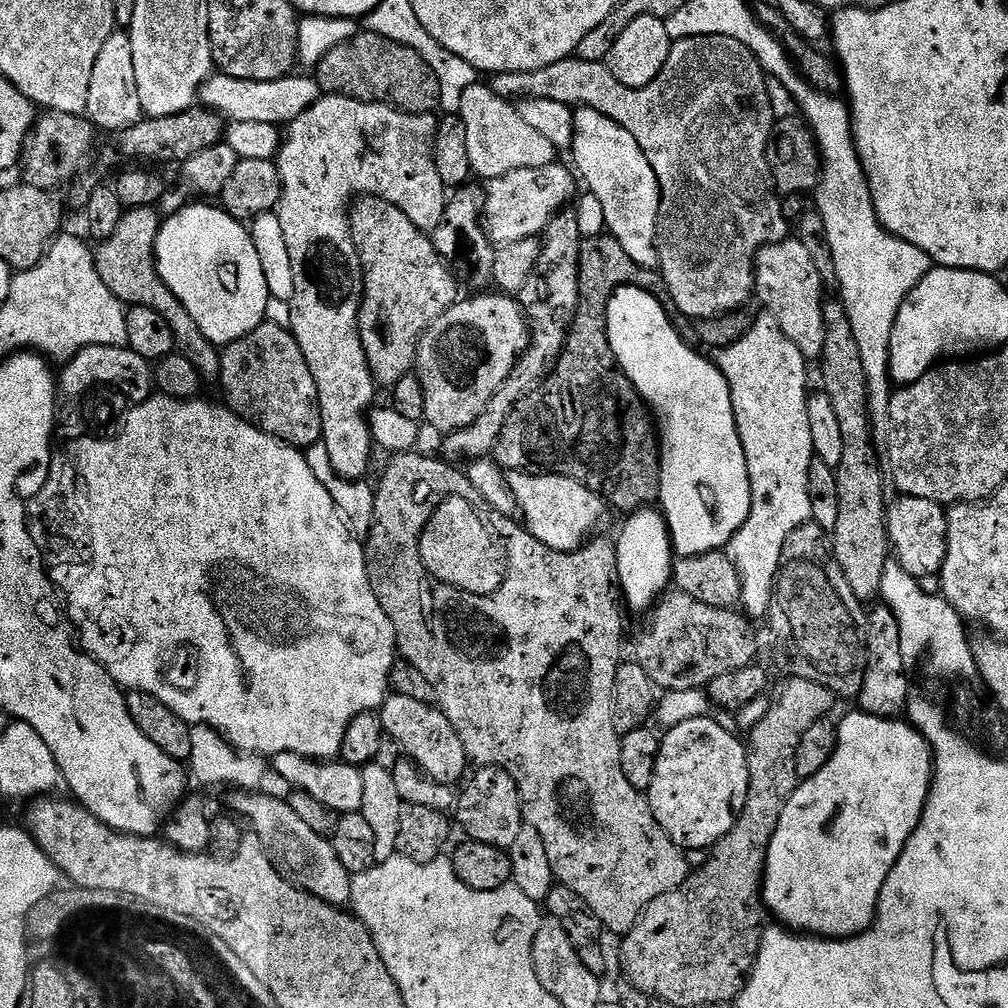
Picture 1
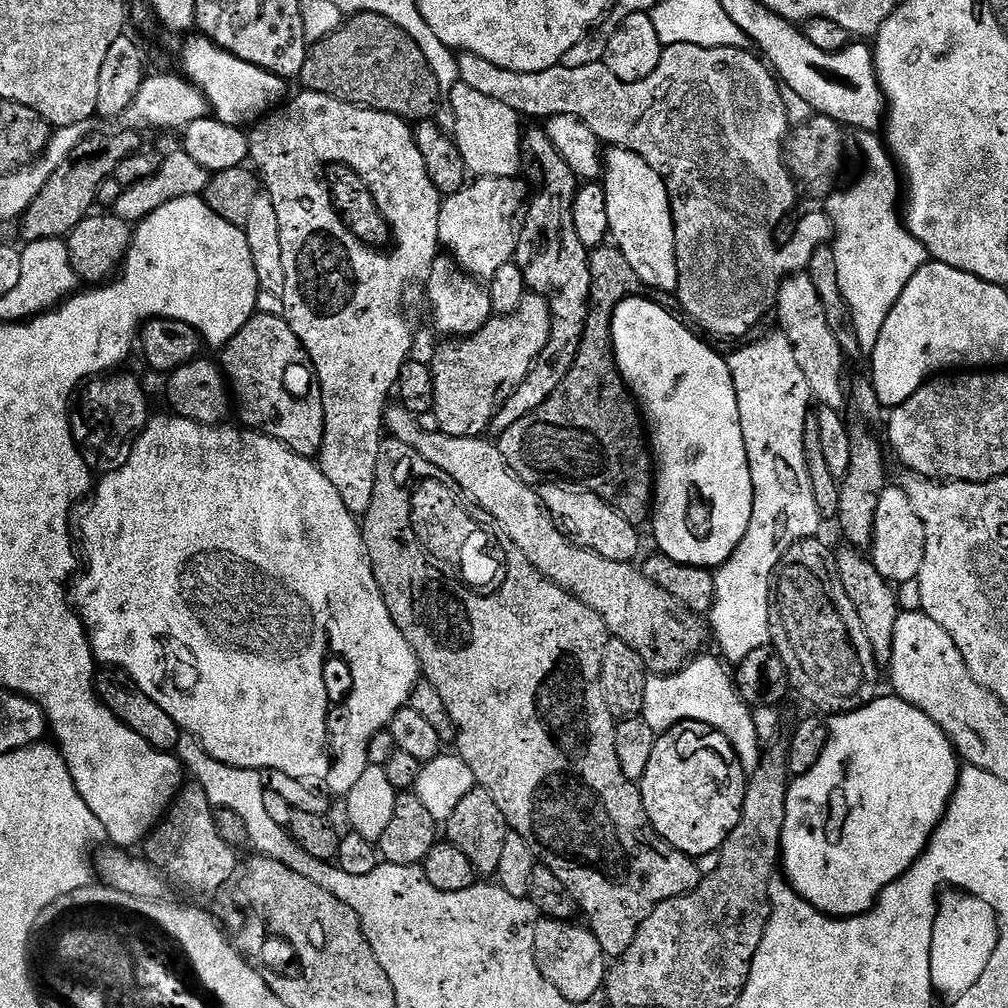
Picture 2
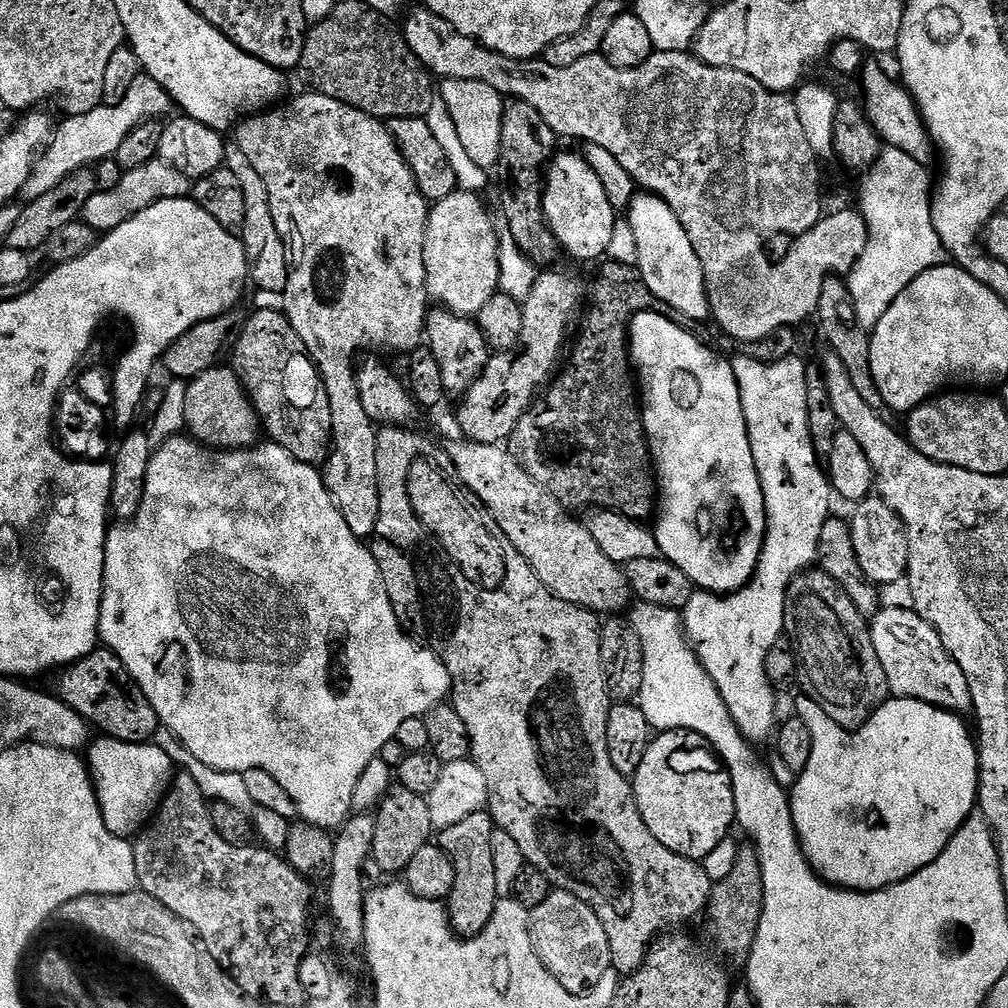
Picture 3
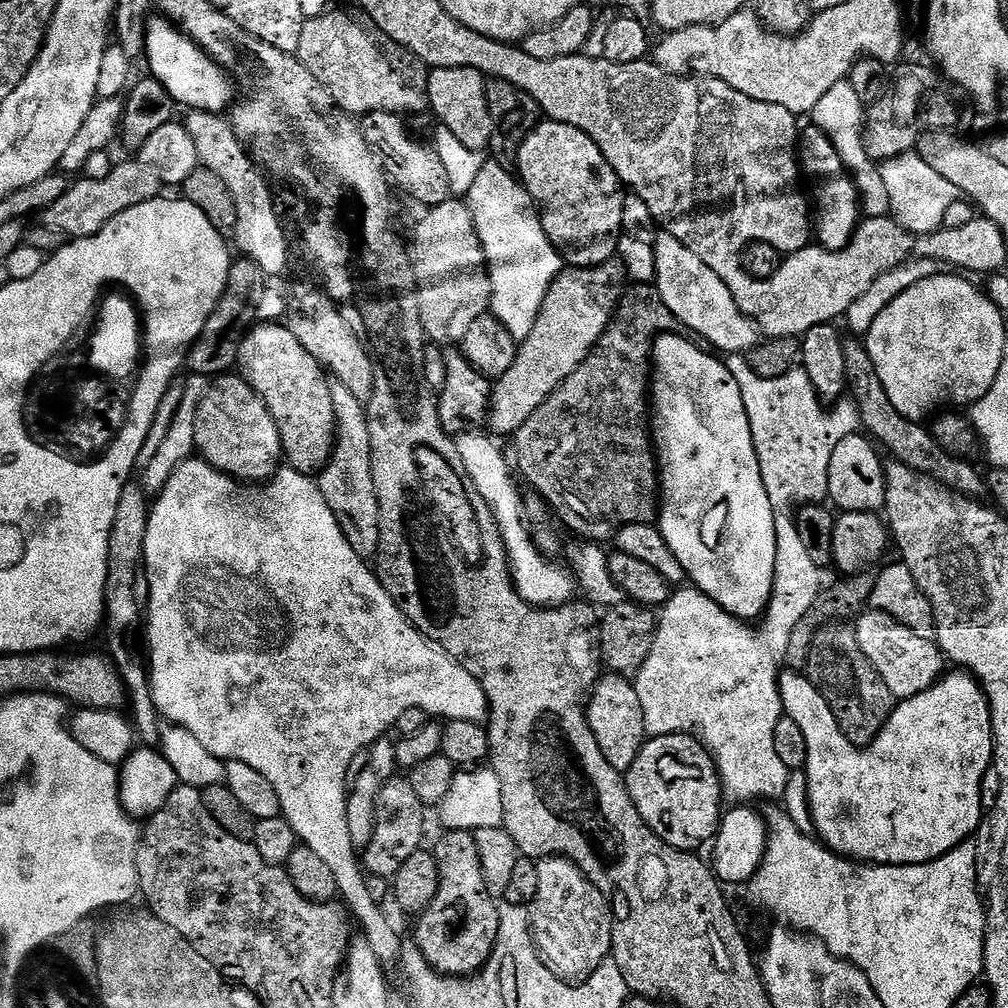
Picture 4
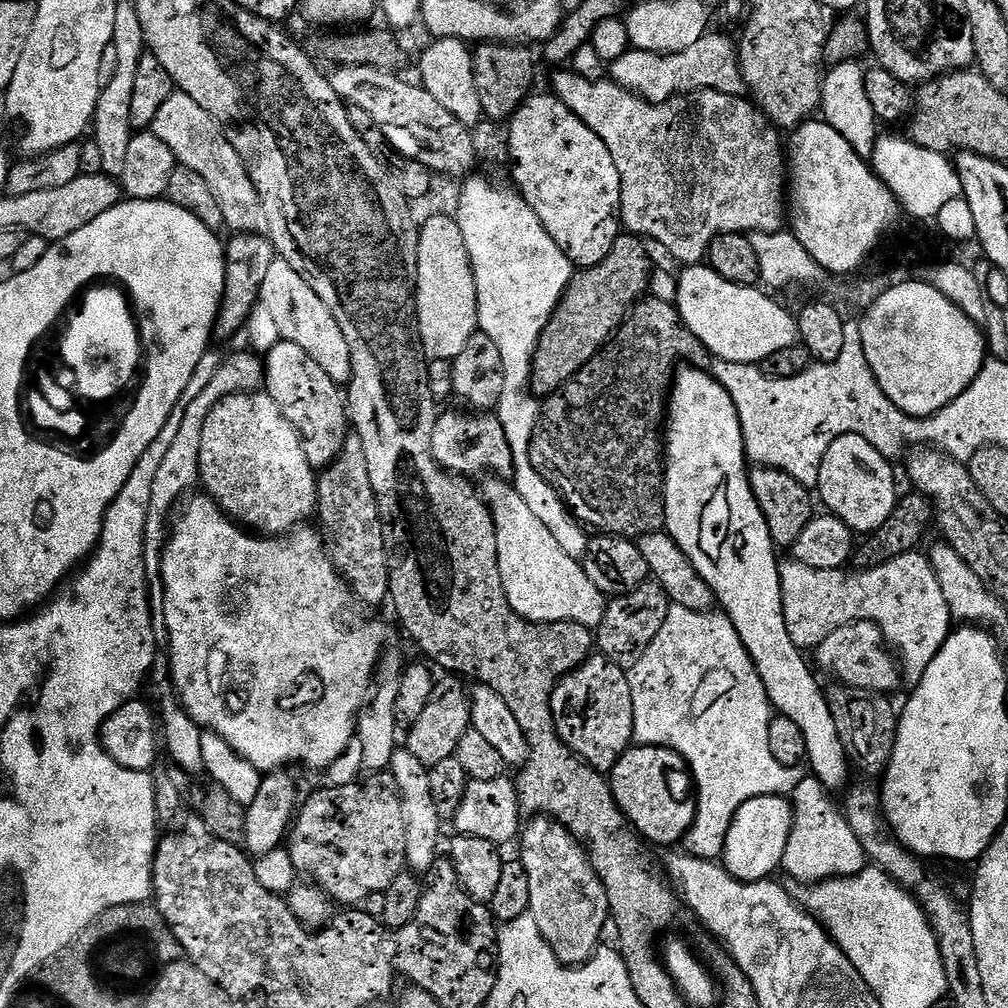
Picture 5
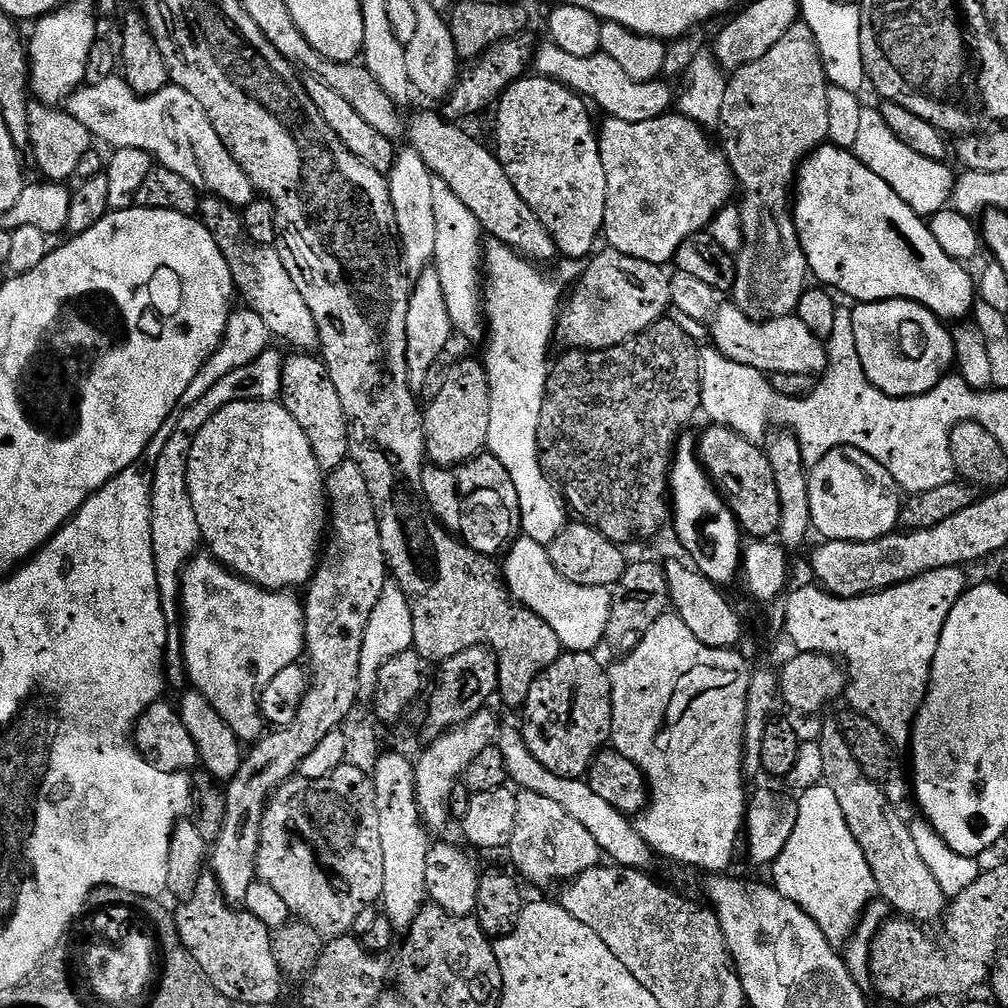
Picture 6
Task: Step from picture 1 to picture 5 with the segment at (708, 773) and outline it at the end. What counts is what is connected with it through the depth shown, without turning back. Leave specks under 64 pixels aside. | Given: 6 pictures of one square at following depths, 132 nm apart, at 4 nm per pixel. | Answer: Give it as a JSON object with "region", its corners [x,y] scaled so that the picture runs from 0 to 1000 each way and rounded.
{"region":[[[636,738],[621,743],[607,762],[605,777],[611,798],[622,816],[644,838],[671,839],[674,833],[676,836],[682,830],[687,813],[690,810],[688,779],[687,767],[683,765],[683,755],[677,753],[668,742]]]}

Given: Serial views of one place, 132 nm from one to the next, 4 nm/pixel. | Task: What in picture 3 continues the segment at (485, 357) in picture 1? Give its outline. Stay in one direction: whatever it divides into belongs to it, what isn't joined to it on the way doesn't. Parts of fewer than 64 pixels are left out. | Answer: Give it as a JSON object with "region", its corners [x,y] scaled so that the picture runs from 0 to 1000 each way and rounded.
{"region":[[[552,268],[537,269],[525,294],[518,299],[520,322],[510,352],[506,355],[505,350],[491,350],[480,364],[480,369],[455,398],[457,401],[454,401],[452,413],[460,428],[461,438],[499,441],[512,420],[533,396],[532,388],[549,376],[560,336],[563,333],[563,324],[575,306],[575,282],[563,270],[548,269]]]}

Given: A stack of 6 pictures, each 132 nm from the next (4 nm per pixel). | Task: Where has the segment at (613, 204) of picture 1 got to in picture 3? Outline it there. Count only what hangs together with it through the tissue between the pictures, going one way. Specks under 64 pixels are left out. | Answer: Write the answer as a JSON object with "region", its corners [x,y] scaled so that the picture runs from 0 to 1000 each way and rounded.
{"region":[[[632,192],[628,194],[627,203],[622,206],[621,214],[623,226],[627,229],[627,238],[631,241],[629,262],[634,269],[638,285],[644,286],[660,302],[660,307],[668,306],[663,308],[672,314],[680,313],[675,314],[680,318],[701,318],[704,311],[696,260],[692,252],[688,252],[688,244],[677,220],[673,220],[673,212],[665,208],[665,204],[656,194]]]}

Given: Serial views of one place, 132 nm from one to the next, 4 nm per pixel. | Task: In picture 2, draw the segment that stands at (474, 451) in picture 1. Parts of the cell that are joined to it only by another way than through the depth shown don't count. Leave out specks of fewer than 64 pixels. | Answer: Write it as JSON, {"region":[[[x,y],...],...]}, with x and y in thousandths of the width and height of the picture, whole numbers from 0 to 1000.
{"region":[[[539,126],[528,127],[525,131],[523,128],[522,151],[525,156],[528,154],[528,159],[532,162],[532,171],[536,174],[536,195],[529,200],[528,207],[526,207],[526,202],[523,209],[519,211],[510,260],[518,268],[525,287],[531,293],[544,297],[544,303],[548,309],[548,335],[546,352],[529,361],[527,371],[521,375],[518,383],[514,383],[512,390],[500,400],[498,407],[494,407],[494,411],[488,417],[486,429],[492,435],[500,433],[502,427],[506,427],[506,423],[510,423],[510,419],[522,415],[522,411],[537,405],[550,391],[554,383],[562,381],[563,373],[569,369],[571,356],[575,352],[576,345],[579,344],[578,331],[582,323],[583,307],[588,302],[585,248],[577,240],[577,236],[573,236],[573,224],[569,222],[569,212],[567,211],[573,189],[573,177],[569,173],[569,169],[565,169],[565,165],[562,165],[562,157],[558,157],[558,153],[554,153],[554,149],[550,149],[550,141],[546,141],[543,130]]]}

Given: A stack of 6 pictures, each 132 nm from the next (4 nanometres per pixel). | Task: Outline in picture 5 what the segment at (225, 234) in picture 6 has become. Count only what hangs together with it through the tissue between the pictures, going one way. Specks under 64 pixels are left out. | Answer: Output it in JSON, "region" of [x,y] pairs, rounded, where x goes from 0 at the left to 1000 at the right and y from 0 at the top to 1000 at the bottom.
{"region":[[[276,256],[270,261],[258,285],[258,302],[266,309],[277,336],[300,343],[300,347],[304,347],[304,351],[308,351],[308,355],[312,355],[312,359],[315,359],[315,363],[319,363],[319,367],[323,367],[333,381],[344,382],[349,376],[349,360],[343,331],[339,331],[339,323],[331,319],[331,312],[327,312],[323,300],[319,300],[319,296],[308,288],[304,276],[300,276],[300,272],[296,272],[288,260]]]}

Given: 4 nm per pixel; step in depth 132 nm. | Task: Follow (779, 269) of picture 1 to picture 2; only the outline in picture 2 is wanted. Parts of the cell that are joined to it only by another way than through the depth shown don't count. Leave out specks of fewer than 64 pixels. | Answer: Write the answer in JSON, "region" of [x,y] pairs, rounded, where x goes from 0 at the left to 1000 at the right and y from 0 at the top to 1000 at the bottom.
{"region":[[[786,272],[781,277],[778,283],[773,283],[768,313],[774,316],[774,321],[778,324],[775,325],[777,332],[781,333],[782,338],[788,343],[788,355],[792,355],[796,371],[800,371],[800,377],[804,379],[807,394],[818,405],[836,406],[837,397],[839,401],[839,354],[825,326],[821,314],[822,307],[815,300],[805,273]]]}

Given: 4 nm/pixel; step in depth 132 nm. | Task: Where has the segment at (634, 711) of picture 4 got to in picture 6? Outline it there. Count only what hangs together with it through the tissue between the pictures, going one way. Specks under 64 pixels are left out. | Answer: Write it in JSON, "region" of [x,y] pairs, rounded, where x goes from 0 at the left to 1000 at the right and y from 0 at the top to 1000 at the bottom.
{"region":[[[561,646],[526,681],[524,692],[518,700],[518,729],[524,743],[538,760],[555,770],[582,771],[588,752],[607,733],[607,673],[604,664],[598,663],[589,652],[587,647]]]}

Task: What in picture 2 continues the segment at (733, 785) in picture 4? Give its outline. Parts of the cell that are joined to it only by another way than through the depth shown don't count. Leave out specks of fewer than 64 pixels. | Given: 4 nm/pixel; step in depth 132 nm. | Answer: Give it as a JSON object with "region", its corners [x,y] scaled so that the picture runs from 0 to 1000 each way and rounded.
{"region":[[[771,331],[771,333],[762,333],[759,337],[750,337],[747,341],[742,341],[739,345],[731,347],[727,353],[721,354],[722,365],[726,369],[728,375],[728,383],[730,384],[730,394],[732,395],[732,405],[734,407],[734,418],[736,419],[736,427],[738,428],[738,438],[740,438],[740,450],[742,451],[742,461],[746,467],[746,485],[750,487],[750,493],[746,499],[746,517],[740,526],[740,530],[736,534],[736,538],[728,546],[728,550],[721,558],[714,561],[709,568],[710,572],[710,589],[704,600],[704,608],[706,607],[706,627],[710,630],[710,635],[714,638],[713,650],[719,656],[727,655],[730,661],[738,658],[738,655],[748,645],[763,638],[762,634],[762,618],[768,615],[768,568],[774,563],[774,557],[778,555],[781,548],[786,545],[789,540],[793,540],[795,536],[800,536],[811,531],[810,528],[813,524],[813,515],[815,509],[812,498],[806,489],[806,475],[802,469],[802,444],[798,440],[798,424],[802,421],[802,404],[808,401],[808,394],[804,385],[804,379],[800,377],[800,371],[796,371],[796,363],[792,363],[792,355],[788,355],[788,343],[782,338],[781,333]]]}

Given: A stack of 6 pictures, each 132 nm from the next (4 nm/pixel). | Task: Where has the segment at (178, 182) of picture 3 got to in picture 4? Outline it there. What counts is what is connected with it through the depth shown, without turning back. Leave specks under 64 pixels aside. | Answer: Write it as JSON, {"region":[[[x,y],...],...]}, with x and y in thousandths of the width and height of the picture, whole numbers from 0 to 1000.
{"region":[[[132,157],[124,163],[116,162],[109,169],[106,177],[96,179],[76,178],[58,200],[45,206],[42,211],[42,221],[54,228],[62,228],[65,236],[92,234],[102,228],[117,212],[129,208],[146,198],[156,197],[160,193],[161,180],[146,163]]]}

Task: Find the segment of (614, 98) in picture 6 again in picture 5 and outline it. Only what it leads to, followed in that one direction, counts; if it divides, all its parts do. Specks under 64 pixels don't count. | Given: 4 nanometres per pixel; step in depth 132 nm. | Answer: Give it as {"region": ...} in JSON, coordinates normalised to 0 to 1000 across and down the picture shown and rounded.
{"region":[[[700,34],[688,46],[681,46],[681,50],[672,52],[632,52],[624,50],[606,61],[605,78],[610,83],[616,83],[619,87],[626,87],[628,91],[644,99],[646,103],[662,103],[664,99],[676,93],[685,91],[695,91],[697,87],[707,87],[710,91],[719,91],[725,95],[734,95],[739,90],[740,84],[736,73],[734,72],[734,61],[732,59],[732,48],[729,43],[726,44],[718,36],[706,36]]]}

